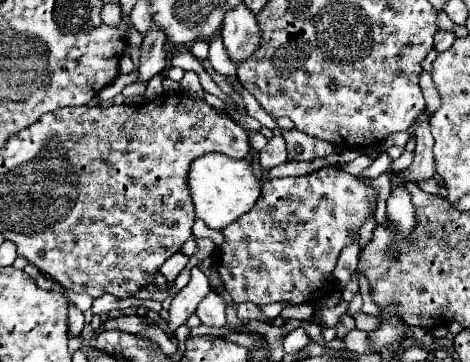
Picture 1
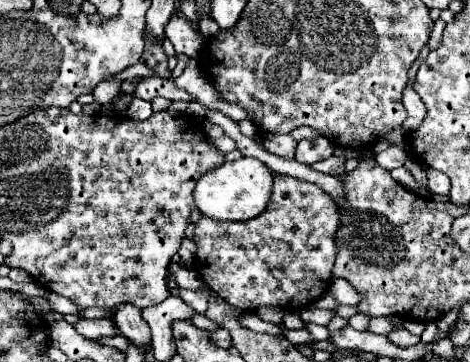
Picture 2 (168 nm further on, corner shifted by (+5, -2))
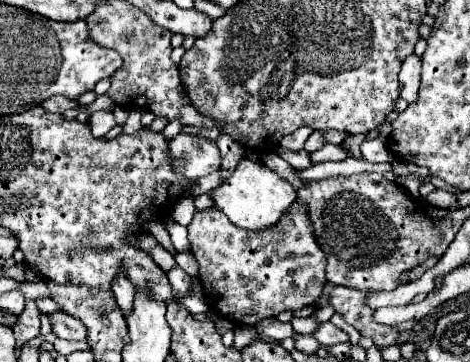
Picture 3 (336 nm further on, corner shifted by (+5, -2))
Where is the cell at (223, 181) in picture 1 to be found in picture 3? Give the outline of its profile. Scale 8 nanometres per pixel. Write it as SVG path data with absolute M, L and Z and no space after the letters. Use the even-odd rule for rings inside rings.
M242 159L222 185L218 185L212 191L216 207L234 223L236 227L250 229L250 231L260 231L276 225L280 217L290 209L290 205L296 201L296 189L282 177L278 177L274 171L270 171L262 163L254 163L250 159Z

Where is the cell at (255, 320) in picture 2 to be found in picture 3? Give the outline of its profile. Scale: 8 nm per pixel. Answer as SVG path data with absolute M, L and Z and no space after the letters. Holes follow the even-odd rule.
M330 321L321 323L320 327L314 333L314 337L320 341L320 343L342 343L342 341L348 341L348 335L338 329L336 325L332 325Z

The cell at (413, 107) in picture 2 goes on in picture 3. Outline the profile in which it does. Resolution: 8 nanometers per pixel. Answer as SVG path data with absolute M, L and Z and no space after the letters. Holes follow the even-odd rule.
M408 55L402 61L402 69L400 69L400 97L406 99L408 103L412 103L418 95L418 87L420 87L420 71L422 71L422 61L418 55Z

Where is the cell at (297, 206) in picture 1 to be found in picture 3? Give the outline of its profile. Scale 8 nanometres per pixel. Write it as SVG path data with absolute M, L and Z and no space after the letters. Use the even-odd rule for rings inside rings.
M298 201L290 207L290 215L286 215L278 227L270 227L270 231L242 231L240 227L234 227L218 209L198 211L188 225L188 241L200 267L198 279L202 283L208 309L234 325L254 327L262 319L278 317L282 311L296 311L316 305L322 297L322 289L326 285L326 257L318 243L314 243L310 219L306 219L306 211L302 211Z

